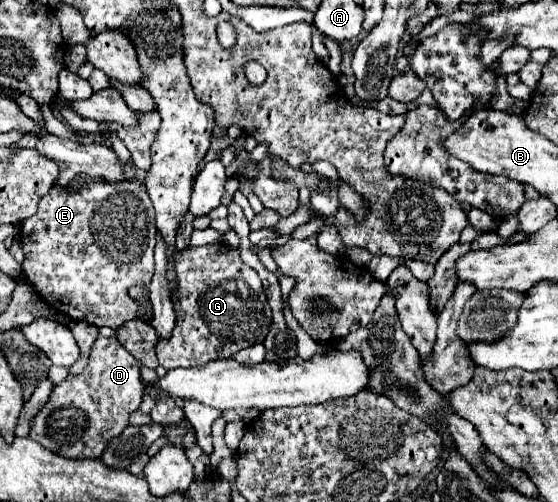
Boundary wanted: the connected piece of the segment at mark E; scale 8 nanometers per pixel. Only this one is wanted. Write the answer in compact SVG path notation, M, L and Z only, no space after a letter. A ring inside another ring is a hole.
M137 177L119 183L89 181L77 191L53 187L39 201L37 213L21 223L21 247L25 253L23 273L39 297L59 313L65 313L75 321L87 321L95 327L119 329L127 321L141 317L141 305L137 299L129 297L129 287L141 285L149 291L153 277L155 235L155 211L143 183Z

